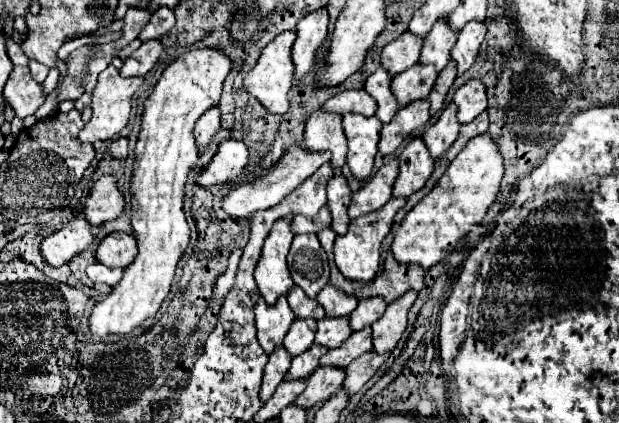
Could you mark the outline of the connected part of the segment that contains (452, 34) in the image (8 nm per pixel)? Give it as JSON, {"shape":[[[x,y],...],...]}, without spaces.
{"shape":[[[440,19],[440,23],[434,23],[432,31],[426,35],[422,53],[420,53],[420,63],[432,63],[436,65],[438,71],[442,71],[450,59],[450,51],[456,43],[456,31],[448,27],[446,19]]]}

